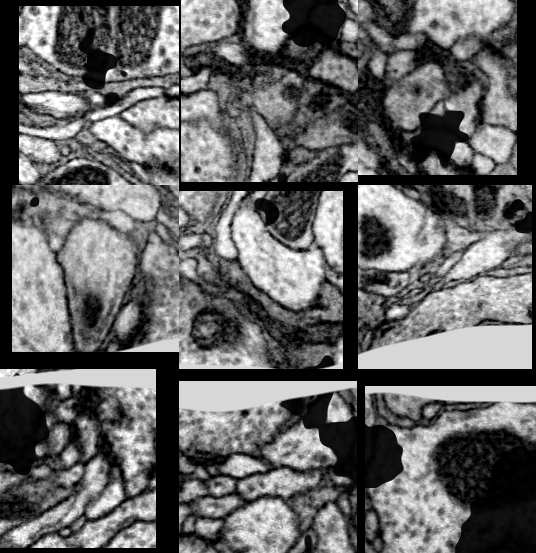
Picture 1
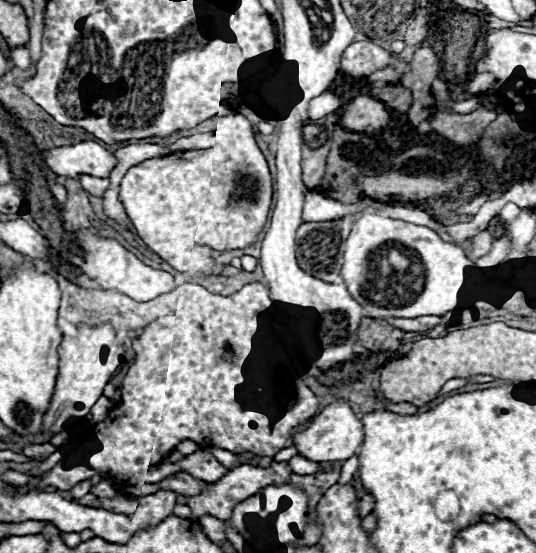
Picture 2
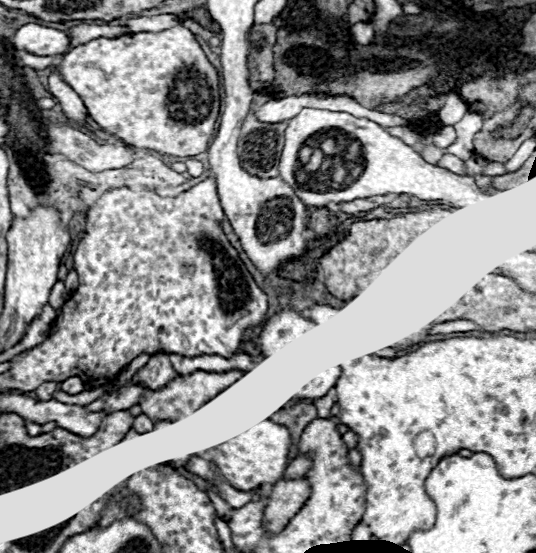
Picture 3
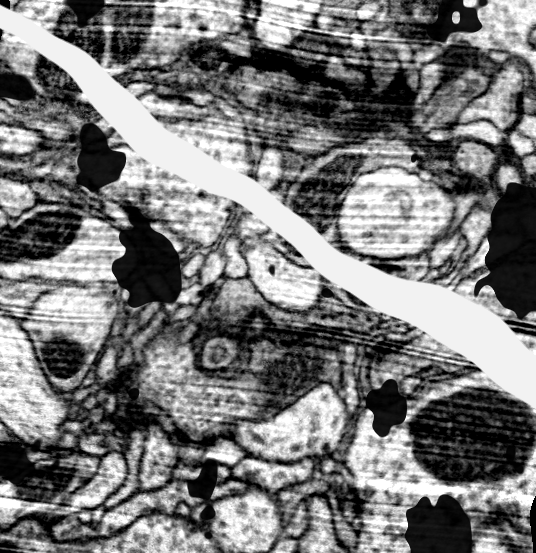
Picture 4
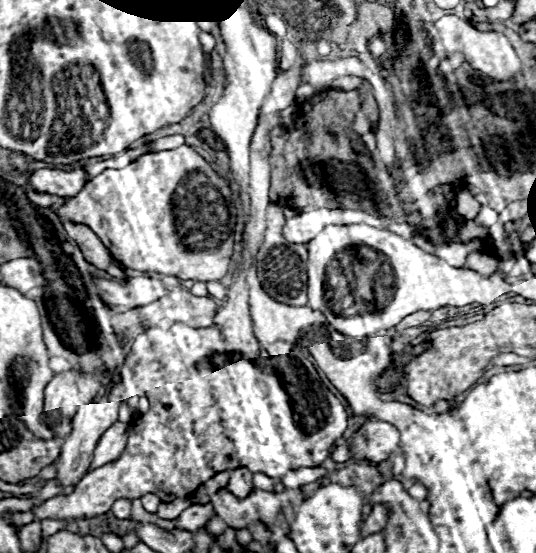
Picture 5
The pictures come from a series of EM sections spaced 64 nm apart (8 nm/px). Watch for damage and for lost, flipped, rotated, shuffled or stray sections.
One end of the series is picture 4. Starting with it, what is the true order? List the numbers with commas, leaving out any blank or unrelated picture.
4, 1, 2, 3, 5

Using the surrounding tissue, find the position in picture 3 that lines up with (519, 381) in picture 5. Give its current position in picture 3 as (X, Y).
(475, 350)

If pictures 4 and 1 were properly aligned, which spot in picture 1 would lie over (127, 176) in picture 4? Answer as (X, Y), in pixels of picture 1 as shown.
(154, 146)

